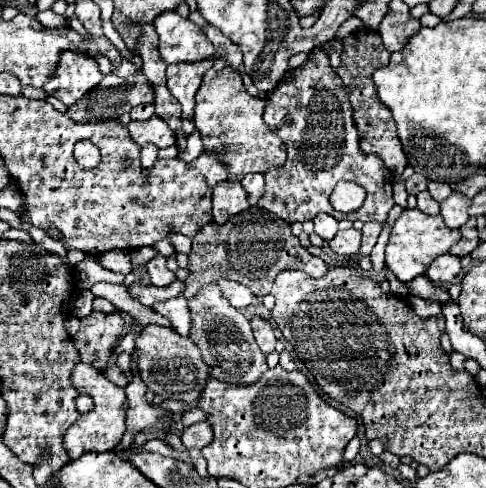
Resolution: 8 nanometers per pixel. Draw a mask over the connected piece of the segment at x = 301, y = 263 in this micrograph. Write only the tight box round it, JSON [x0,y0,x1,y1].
[190,206,328,296]

